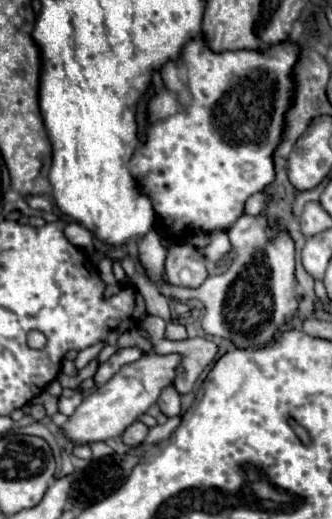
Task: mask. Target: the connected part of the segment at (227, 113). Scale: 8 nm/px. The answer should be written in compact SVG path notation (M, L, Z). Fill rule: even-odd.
M201 38L185 46L183 64L169 62L161 76L165 90L149 102L149 134L147 142L135 152L131 172L151 196L155 214L163 224L173 224L177 234L185 230L227 230L243 216L245 200L261 192L275 178L273 150L277 148L283 114L291 100L291 70L297 60L295 44L275 44L267 52L211 52ZM179 68L185 68L187 84L181 80Z

